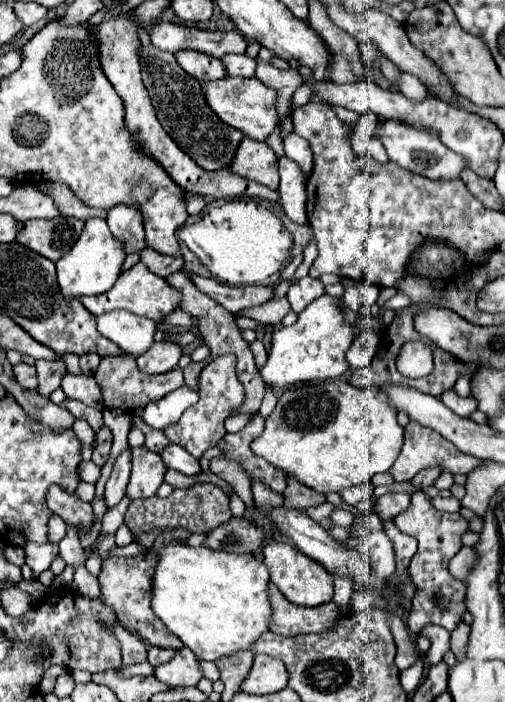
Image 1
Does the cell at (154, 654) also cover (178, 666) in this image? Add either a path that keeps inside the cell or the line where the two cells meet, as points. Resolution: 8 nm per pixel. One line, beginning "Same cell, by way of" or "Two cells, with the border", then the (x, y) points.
Two cells, with the border (155, 667), (161, 666), (166, 662), (170, 662), (170, 660), (172, 660), (172, 658), (176, 655), (177, 651)

